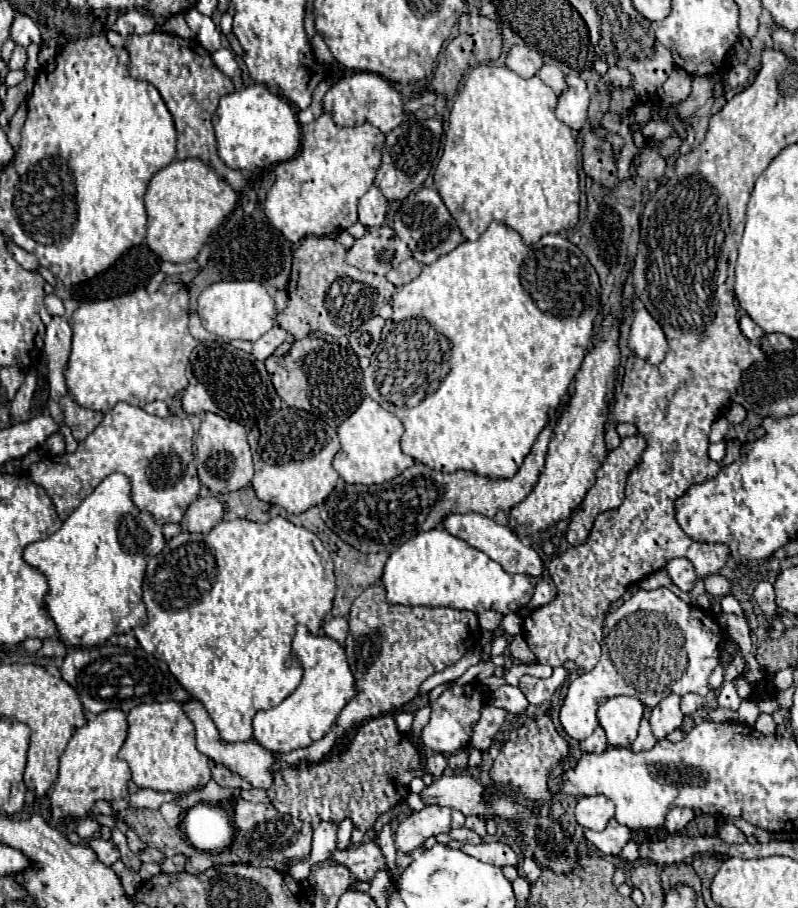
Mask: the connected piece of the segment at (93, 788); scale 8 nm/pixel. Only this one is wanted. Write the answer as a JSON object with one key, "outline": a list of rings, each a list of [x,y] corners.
{"outline":[[[108,709],[100,713],[94,721],[88,721],[84,727],[76,729],[66,751],[60,757],[60,771],[50,793],[52,819],[80,819],[92,811],[92,805],[98,799],[116,801],[128,795],[130,767],[126,761],[118,759],[118,751],[126,739],[128,723],[126,713],[120,709]]]}

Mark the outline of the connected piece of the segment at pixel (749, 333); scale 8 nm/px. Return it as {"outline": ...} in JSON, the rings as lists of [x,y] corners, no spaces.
{"outline":[[[744,315],[744,317],[740,319],[740,329],[742,329],[742,333],[744,333],[750,341],[758,341],[758,339],[766,337],[764,329],[762,329],[762,327],[758,327],[758,325],[748,317],[748,315]]]}

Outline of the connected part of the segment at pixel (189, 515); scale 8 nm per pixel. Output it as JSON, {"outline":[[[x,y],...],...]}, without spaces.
{"outline":[[[208,495],[204,499],[196,499],[186,511],[180,521],[180,527],[184,531],[198,531],[198,533],[208,533],[214,525],[218,525],[224,517],[226,505],[220,503],[214,495]]]}

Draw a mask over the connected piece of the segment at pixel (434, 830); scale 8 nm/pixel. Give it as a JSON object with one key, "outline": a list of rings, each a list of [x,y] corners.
{"outline":[[[428,805],[422,811],[416,811],[404,817],[394,833],[396,851],[408,853],[422,845],[428,837],[451,830],[452,809],[438,805]]]}

